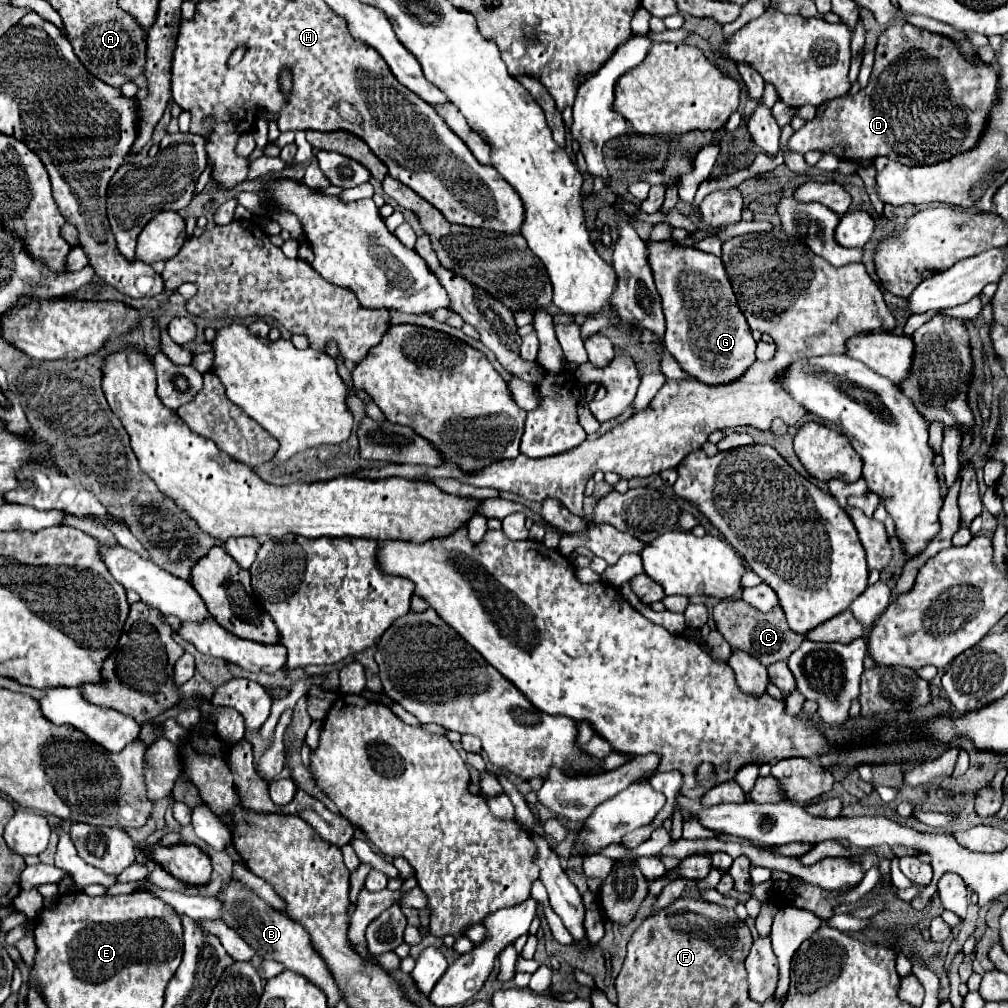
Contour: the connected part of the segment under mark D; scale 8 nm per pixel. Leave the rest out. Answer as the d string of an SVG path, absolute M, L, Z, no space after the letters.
M889 26L877 40L875 64L867 88L855 96L841 96L829 102L821 120L809 120L789 138L787 150L795 154L821 150L825 154L835 154L841 160L855 162L887 156L905 166L939 164L965 154L979 144L989 122L989 112L997 106L997 84L999 76L991 64L983 62L981 68L969 64L969 60L957 52L957 44L947 36L937 36L935 32L917 26Z

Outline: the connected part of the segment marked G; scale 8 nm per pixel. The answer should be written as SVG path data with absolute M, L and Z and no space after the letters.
M673 240L665 242L649 242L647 244L647 260L653 270L655 286L661 296L663 314L667 320L667 330L663 336L667 352L679 362L679 366L691 376L701 380L703 384L723 384L739 378L753 362L755 362L755 340L747 326L745 316L741 314L735 294L731 290L729 278L725 274L721 258L701 252L697 248L681 246Z

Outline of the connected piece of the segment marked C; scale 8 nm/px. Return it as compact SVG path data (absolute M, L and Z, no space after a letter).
M721 600L713 608L713 618L715 618L717 630L729 642L733 652L737 652L737 650L749 652L749 656L759 658L759 662L763 666L771 666L779 660L787 660L787 656L791 656L791 652L805 640L805 636L793 632L787 626L781 606L777 606L765 614L765 612L759 612L757 608L745 604L743 600Z

